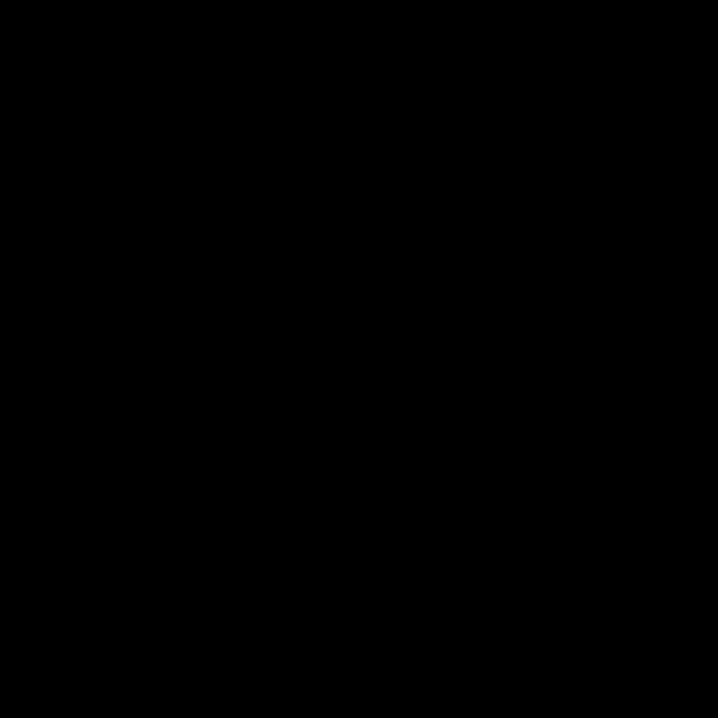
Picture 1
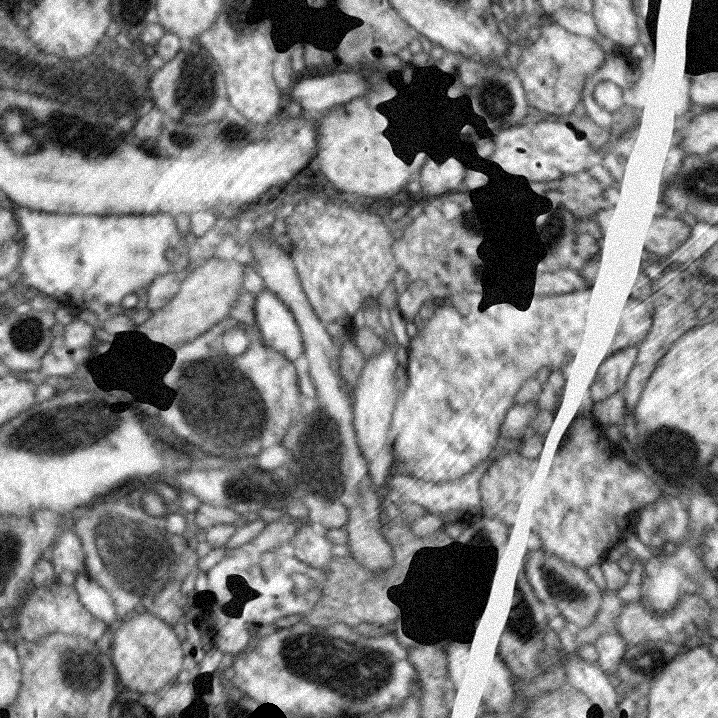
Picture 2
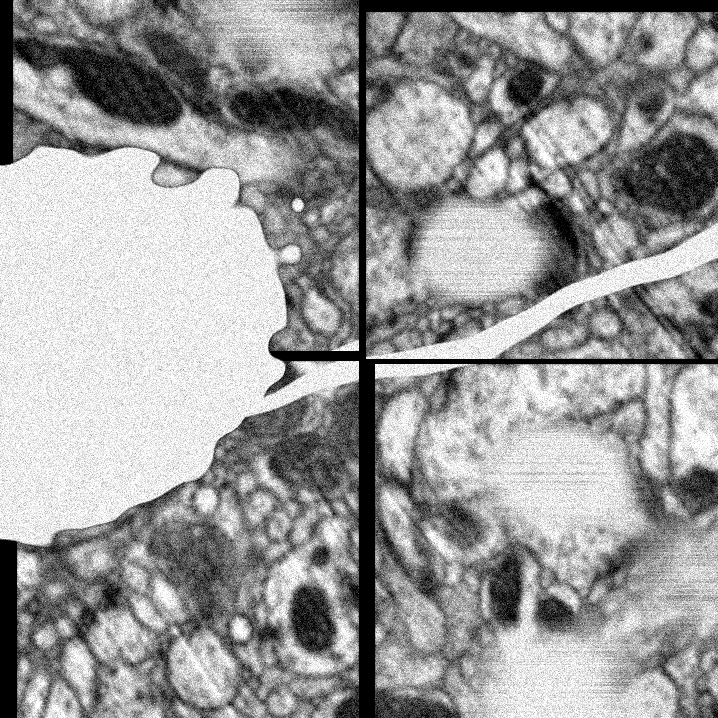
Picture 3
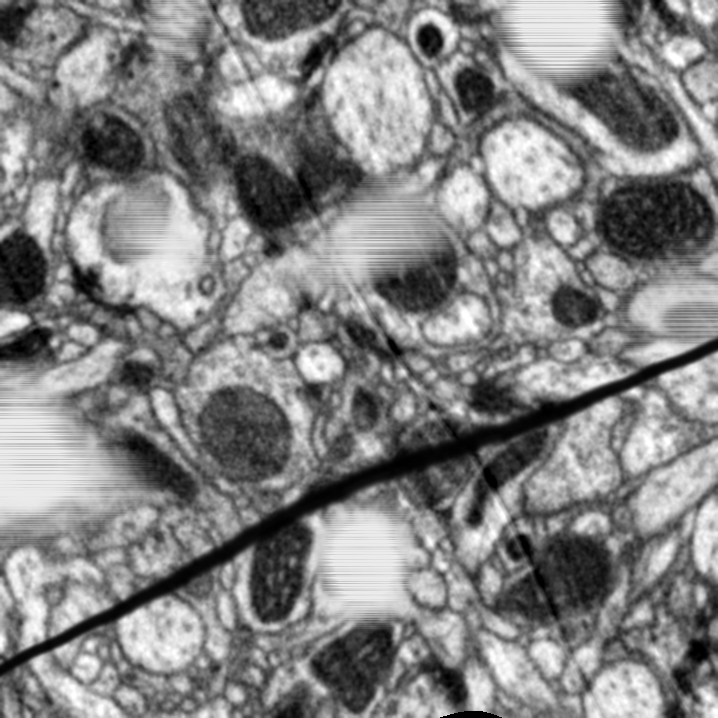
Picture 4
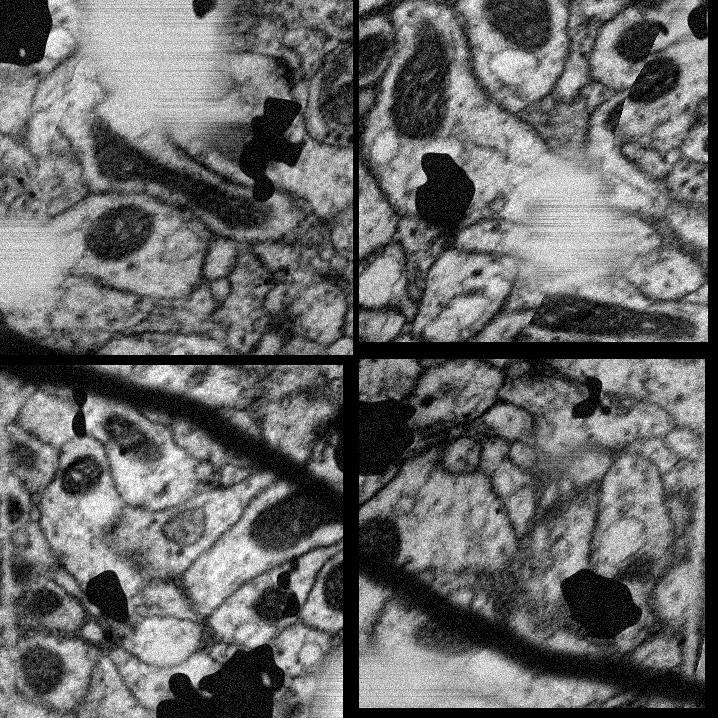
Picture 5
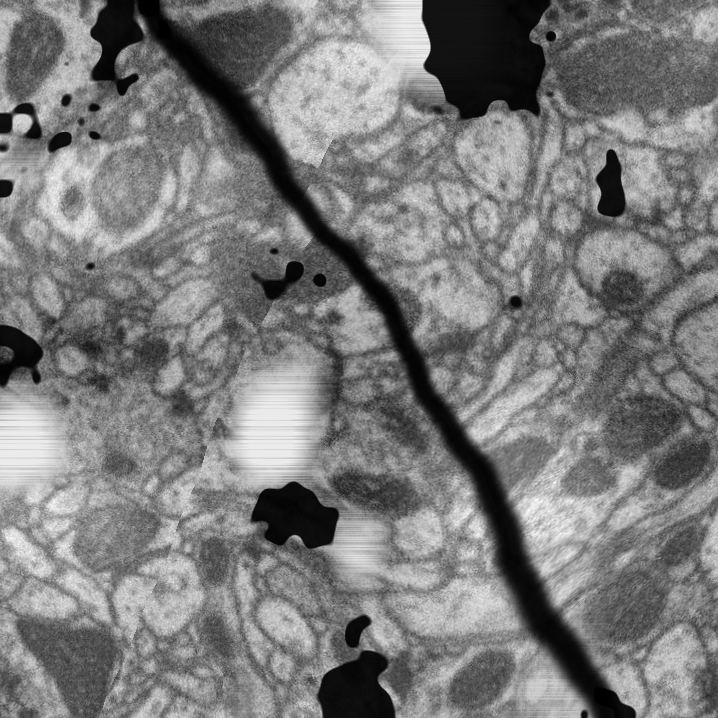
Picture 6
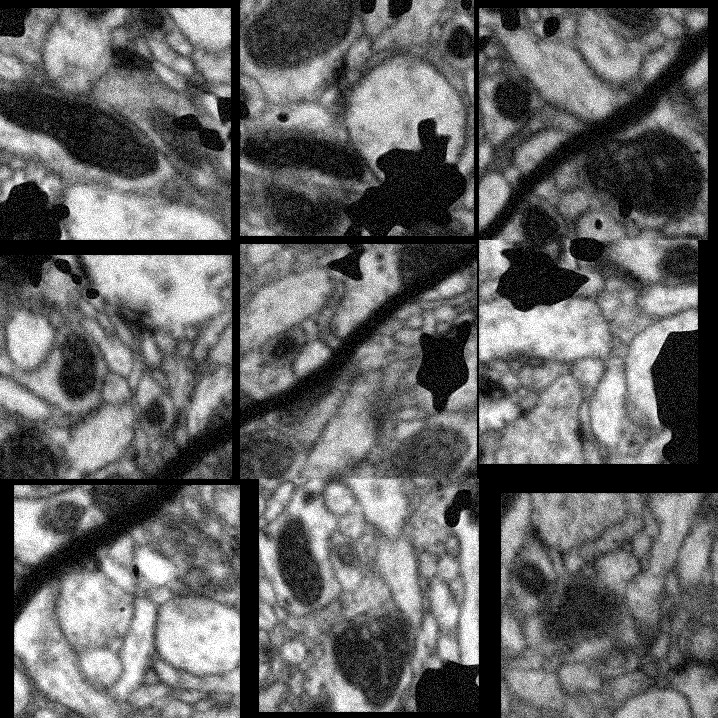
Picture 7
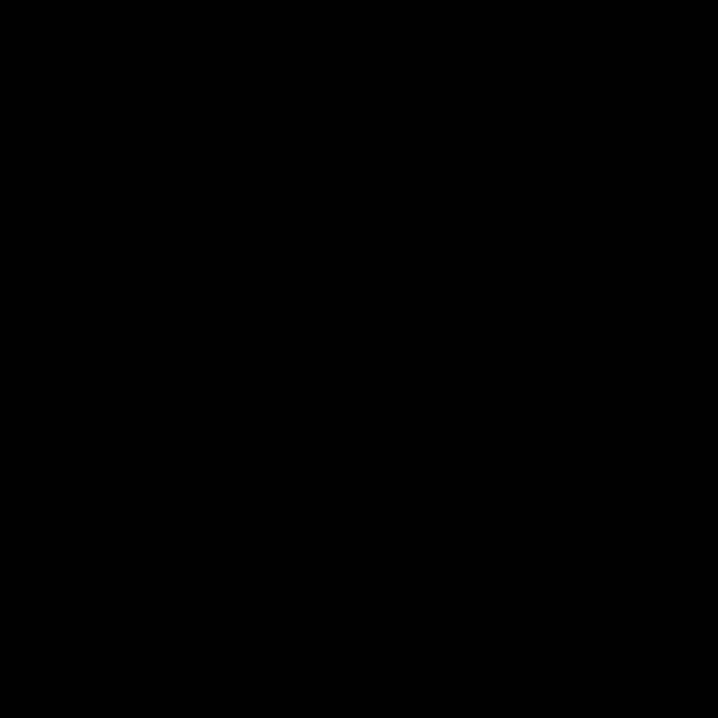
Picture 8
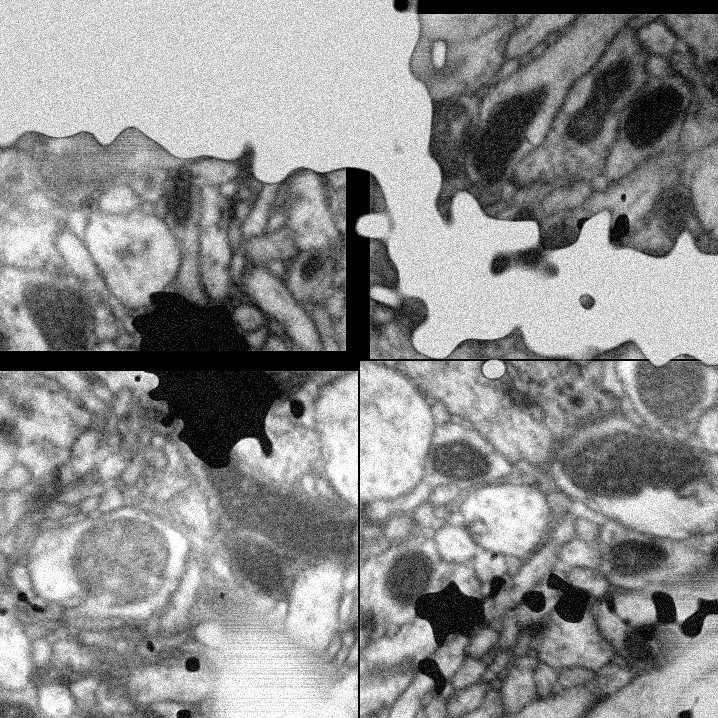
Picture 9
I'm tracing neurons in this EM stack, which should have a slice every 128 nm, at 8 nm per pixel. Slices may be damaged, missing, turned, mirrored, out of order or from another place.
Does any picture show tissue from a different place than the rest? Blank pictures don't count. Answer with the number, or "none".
5

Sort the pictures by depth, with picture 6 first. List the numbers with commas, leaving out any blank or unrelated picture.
6, 9, 4, 7, 3, 2

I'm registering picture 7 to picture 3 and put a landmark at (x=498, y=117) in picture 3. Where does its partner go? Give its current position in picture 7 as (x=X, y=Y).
(x=495, y=128)

